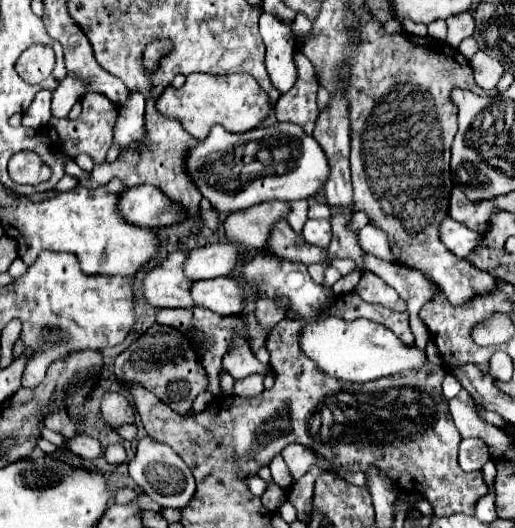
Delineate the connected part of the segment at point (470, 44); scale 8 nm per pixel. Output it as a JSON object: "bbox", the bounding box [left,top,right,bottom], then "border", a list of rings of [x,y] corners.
{"bbox":[458,36,479,59],"border":[[[473,36],[463,40],[458,47],[458,51],[461,51],[467,59],[470,59],[478,50],[479,46]]]}

